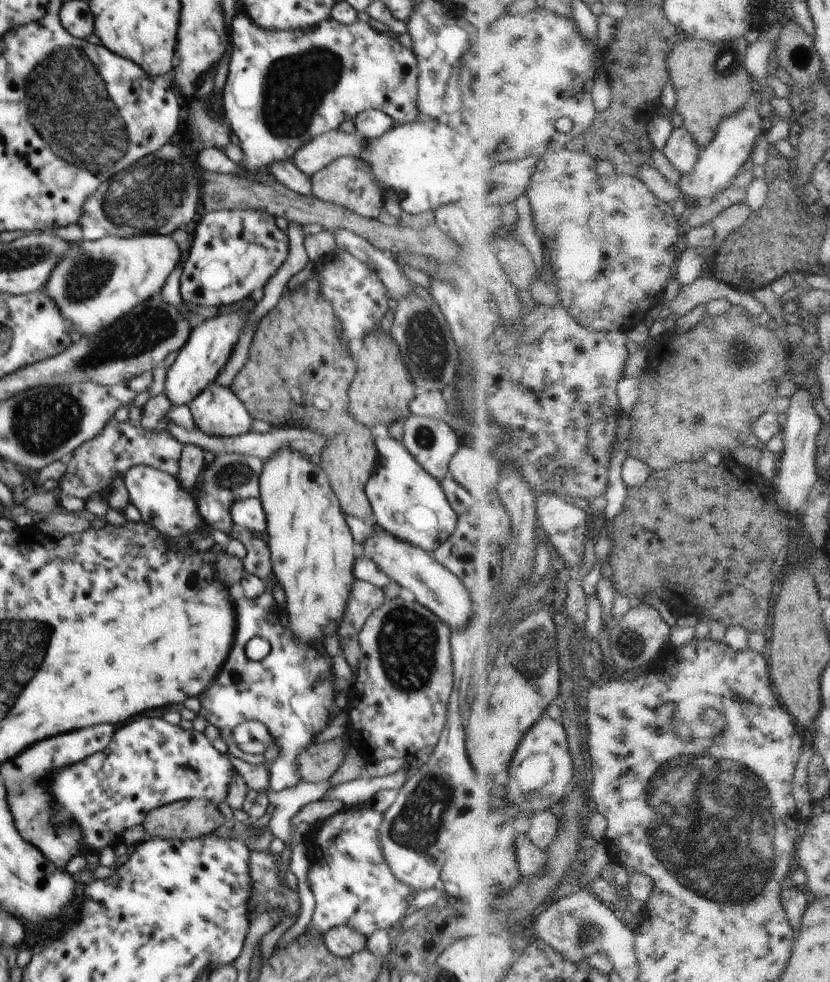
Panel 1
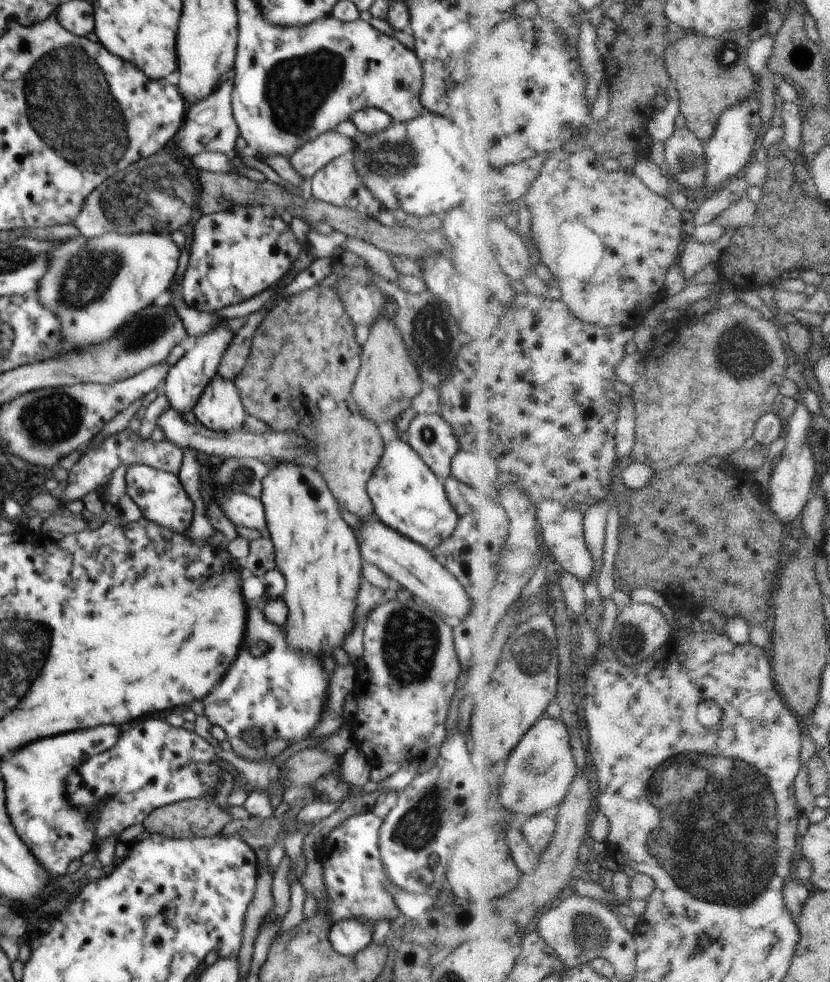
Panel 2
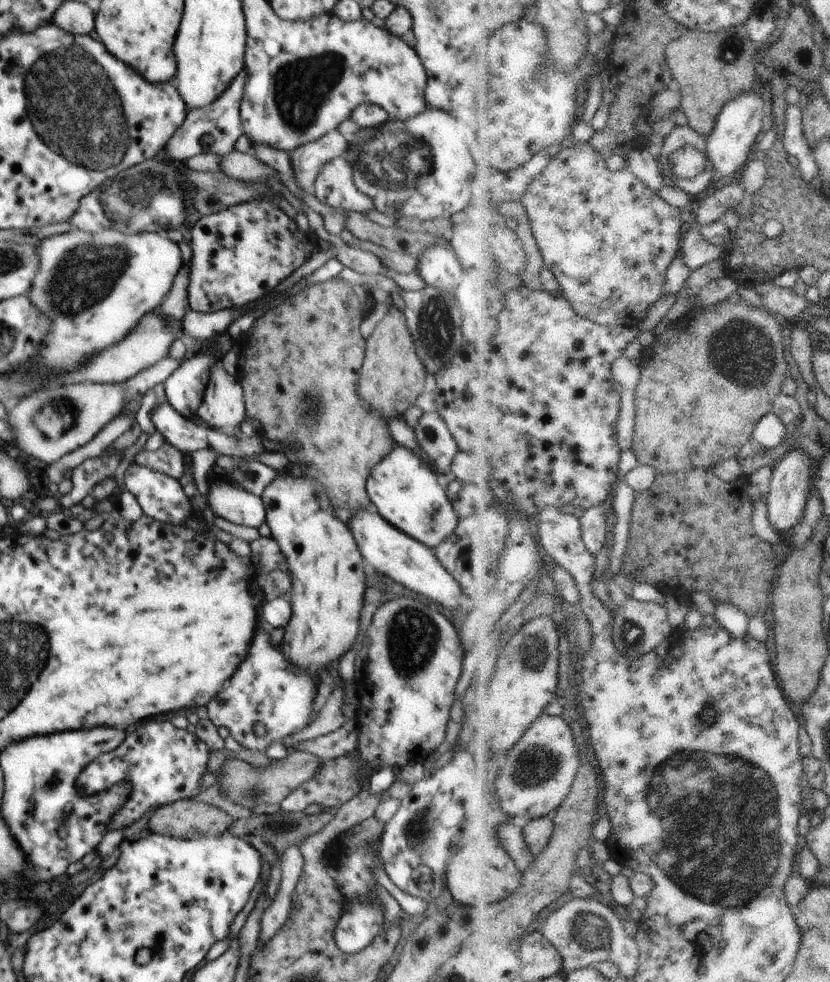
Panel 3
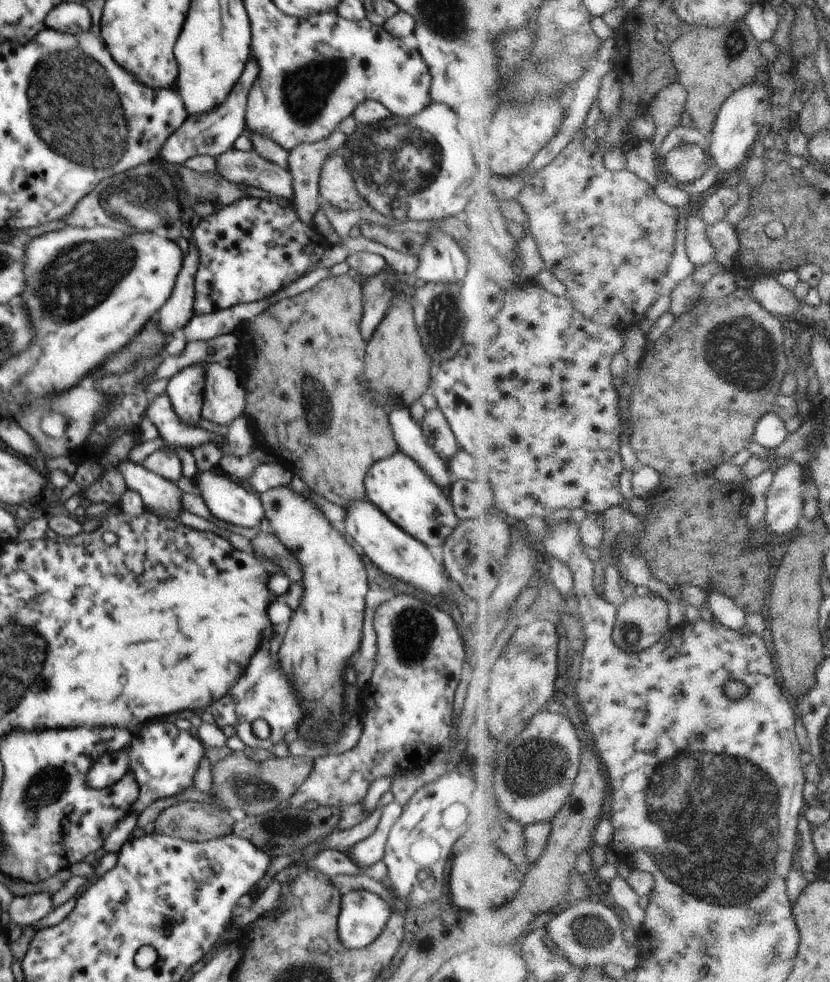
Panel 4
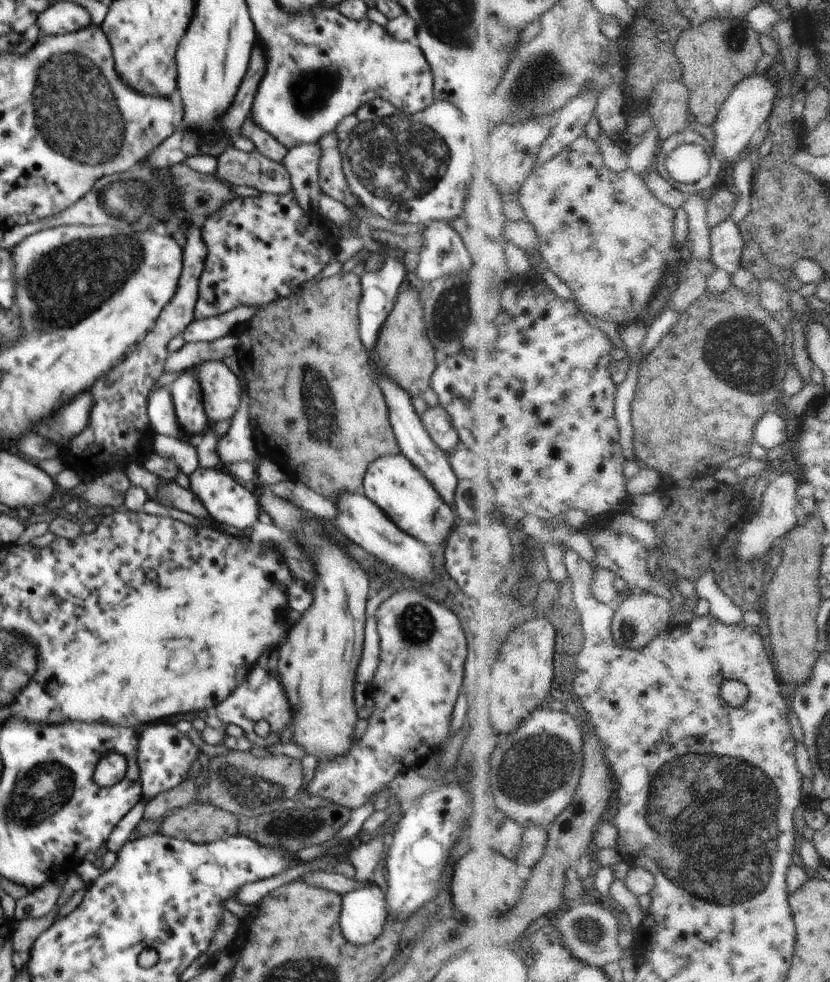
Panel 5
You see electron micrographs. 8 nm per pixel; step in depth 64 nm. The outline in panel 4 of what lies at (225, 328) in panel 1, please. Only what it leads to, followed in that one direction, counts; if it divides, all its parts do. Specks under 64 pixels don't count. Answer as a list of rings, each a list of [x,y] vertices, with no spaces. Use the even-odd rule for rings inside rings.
[[[192,365],[171,376],[165,393],[180,417],[188,426],[199,426],[202,420],[205,369],[202,365]]]

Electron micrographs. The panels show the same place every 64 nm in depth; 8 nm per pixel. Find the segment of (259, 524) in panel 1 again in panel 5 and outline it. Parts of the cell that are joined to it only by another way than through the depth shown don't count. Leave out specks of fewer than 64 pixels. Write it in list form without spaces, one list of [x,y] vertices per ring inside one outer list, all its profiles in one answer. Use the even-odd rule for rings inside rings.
[[[198,467],[189,476],[189,489],[201,500],[211,520],[216,524],[226,524],[238,530],[252,528],[258,522],[259,499],[247,490],[224,468]]]

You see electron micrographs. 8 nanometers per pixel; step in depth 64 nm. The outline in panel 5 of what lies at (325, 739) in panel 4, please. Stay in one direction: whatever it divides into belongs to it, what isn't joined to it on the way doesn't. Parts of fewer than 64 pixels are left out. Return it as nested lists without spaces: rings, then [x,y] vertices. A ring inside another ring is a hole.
[[[270,492],[258,499],[280,530],[290,532],[306,546],[318,570],[318,582],[313,586],[314,602],[280,646],[278,676],[292,706],[294,742],[319,762],[333,761],[348,755],[358,743],[355,742],[359,718],[354,684],[364,644],[364,610],[370,581],[358,562],[350,560],[338,546],[322,540],[322,528],[305,511]]]

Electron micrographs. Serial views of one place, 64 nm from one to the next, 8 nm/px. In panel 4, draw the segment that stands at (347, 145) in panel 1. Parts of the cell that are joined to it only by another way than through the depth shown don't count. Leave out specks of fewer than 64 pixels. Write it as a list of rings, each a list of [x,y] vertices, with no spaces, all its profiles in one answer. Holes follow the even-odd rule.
[[[336,129],[327,139],[315,143],[295,146],[288,155],[288,171],[291,174],[294,191],[294,207],[305,222],[312,222],[321,198],[319,176],[323,162],[328,155],[336,153],[346,142],[347,136]]]

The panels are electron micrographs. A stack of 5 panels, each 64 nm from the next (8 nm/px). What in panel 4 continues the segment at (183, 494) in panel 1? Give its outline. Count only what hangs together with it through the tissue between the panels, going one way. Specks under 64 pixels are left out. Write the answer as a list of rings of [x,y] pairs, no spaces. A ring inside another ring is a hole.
[[[122,461],[116,467],[122,473],[128,489],[140,494],[146,510],[161,517],[178,518],[183,510],[180,504],[182,492],[175,483],[133,461]]]

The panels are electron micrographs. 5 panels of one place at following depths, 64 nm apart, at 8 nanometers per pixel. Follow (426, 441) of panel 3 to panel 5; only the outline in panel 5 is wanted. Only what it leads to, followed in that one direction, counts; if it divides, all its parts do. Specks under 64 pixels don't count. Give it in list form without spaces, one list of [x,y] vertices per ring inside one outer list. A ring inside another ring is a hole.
[[[439,405],[428,407],[421,415],[424,428],[429,437],[446,454],[450,454],[460,442],[458,433],[453,427],[450,415]]]

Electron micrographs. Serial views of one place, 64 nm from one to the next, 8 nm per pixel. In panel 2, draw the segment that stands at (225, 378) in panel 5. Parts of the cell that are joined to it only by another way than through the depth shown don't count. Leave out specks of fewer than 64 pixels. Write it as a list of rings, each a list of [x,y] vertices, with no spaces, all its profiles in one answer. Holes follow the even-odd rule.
[[[216,376],[208,383],[192,412],[206,428],[229,433],[246,428],[248,414],[235,382]]]

